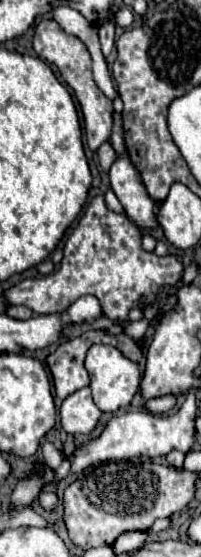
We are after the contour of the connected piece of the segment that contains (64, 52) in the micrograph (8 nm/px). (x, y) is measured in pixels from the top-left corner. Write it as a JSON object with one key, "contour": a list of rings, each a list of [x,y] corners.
{"contour":[[[43,19],[37,29],[35,29],[35,37],[33,37],[33,49],[35,53],[57,65],[61,77],[67,81],[67,85],[75,91],[75,97],[81,105],[83,111],[83,119],[85,119],[85,137],[87,137],[87,145],[91,151],[97,151],[101,143],[105,143],[111,135],[111,125],[113,125],[113,105],[111,101],[101,93],[101,89],[95,85],[93,81],[93,73],[91,73],[91,55],[85,47],[85,43],[75,37],[75,35],[67,35],[59,23],[55,19]]]}

